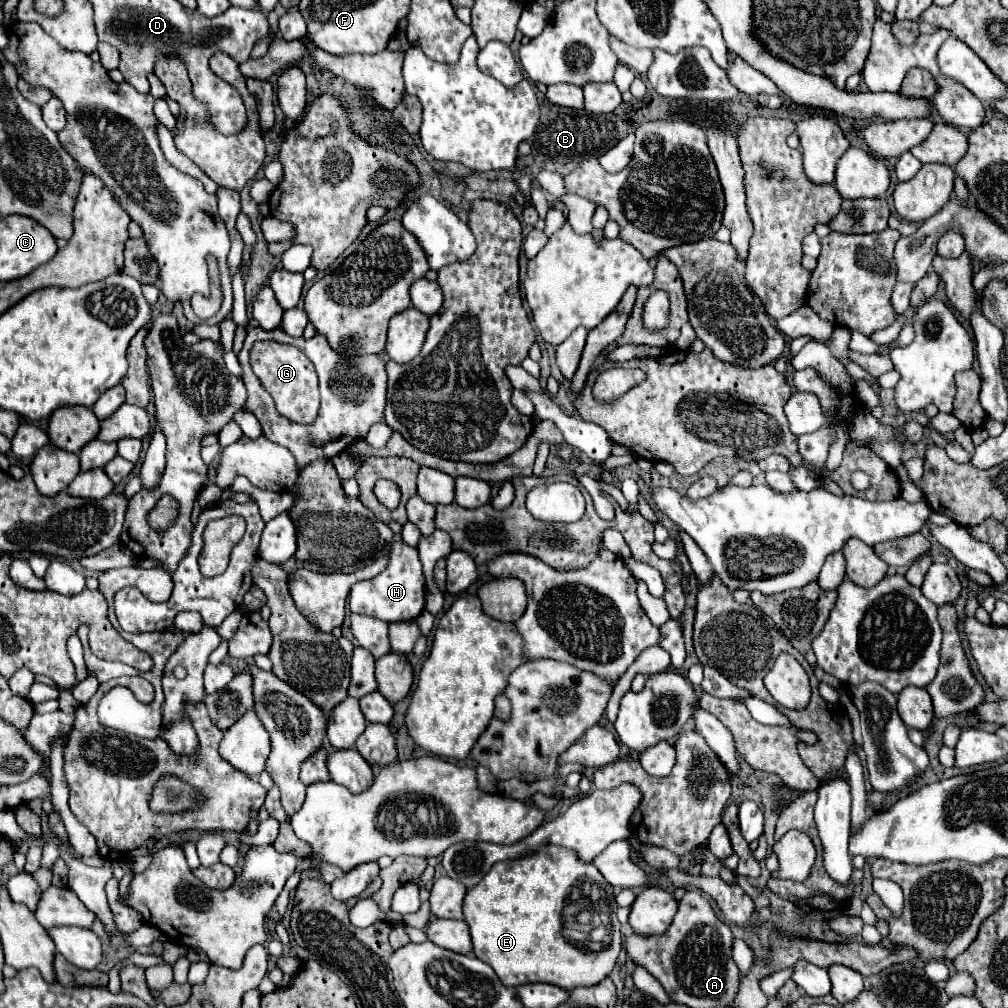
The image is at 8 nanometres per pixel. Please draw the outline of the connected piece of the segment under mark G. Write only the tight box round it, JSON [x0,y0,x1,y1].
[250,341,320,425]

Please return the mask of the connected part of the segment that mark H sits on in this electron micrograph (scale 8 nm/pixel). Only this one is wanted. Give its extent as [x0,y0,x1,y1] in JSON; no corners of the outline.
[348,541,426,623]

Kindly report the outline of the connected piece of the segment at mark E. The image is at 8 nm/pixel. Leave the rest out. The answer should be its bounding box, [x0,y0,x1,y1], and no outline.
[464,847,620,991]

